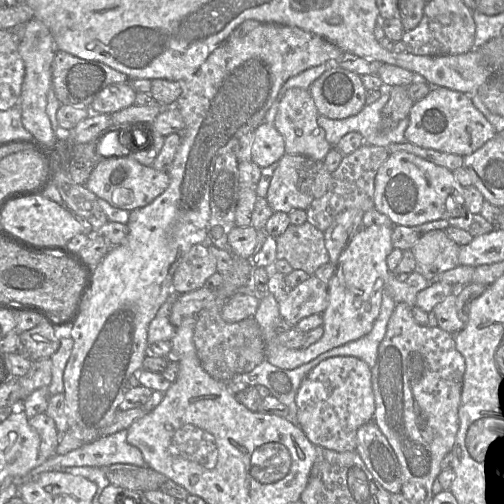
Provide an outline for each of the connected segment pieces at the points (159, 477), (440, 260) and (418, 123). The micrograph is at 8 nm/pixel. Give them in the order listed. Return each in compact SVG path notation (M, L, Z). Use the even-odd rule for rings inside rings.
M116 463L100 468L104 470L110 484L124 489L139 491L142 493L146 491L161 491L175 499L186 499L189 495L188 491L184 487L150 467L138 467L131 464Z
M444 230L425 233L411 248L415 257L415 271L428 281L459 265L460 246Z
M432 87L426 97L413 104L405 131L407 142L463 157L474 153L497 135L493 125L465 93L445 87Z

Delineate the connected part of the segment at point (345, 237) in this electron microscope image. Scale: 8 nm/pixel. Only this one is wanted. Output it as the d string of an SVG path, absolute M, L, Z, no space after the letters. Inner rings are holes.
M349 209L339 214L331 226L324 231L325 247L329 253L329 262L337 265L344 249L363 226L364 212Z

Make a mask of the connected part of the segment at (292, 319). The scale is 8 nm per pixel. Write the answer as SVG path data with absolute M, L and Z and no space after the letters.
M315 275L292 289L289 296L279 302L280 317L290 326L310 315L322 314L328 306L328 283Z

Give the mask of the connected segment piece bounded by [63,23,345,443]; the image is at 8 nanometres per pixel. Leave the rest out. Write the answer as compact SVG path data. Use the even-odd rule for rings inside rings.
M261 23L259 27L255 28L244 37L231 38L230 35L226 41L221 43L207 57L205 62L191 77L179 82L181 87L181 94L176 101L176 107L178 107L185 122L185 136L182 139L181 145L179 146L179 149L173 160L171 169L168 172L170 176L169 186L150 204L130 211L129 220L127 223L129 233L126 240L118 246L111 246L107 254L94 267L92 286L85 296L80 315L71 330L67 332L67 334L70 335L70 337L74 340L74 346L64 371L63 393L65 395L66 414L68 417L69 431L83 443L93 442L100 436L104 435L104 428L106 428L113 421L116 412L119 410L119 405L124 399L124 395L127 391L127 380L135 371L143 369L143 360L149 353L147 342L148 326L156 316L156 313L158 312L161 305L173 292L172 278L177 266L183 257L189 252L192 246L196 244L207 244L208 223L210 219L211 177L216 159L221 155L234 151L239 140L244 135L255 131L262 123L265 123L264 121L266 113L278 98L281 88L288 79L297 76L309 68L325 64L328 61L343 60L344 56L345 52L343 52L340 48L314 33L307 32L293 26Z

